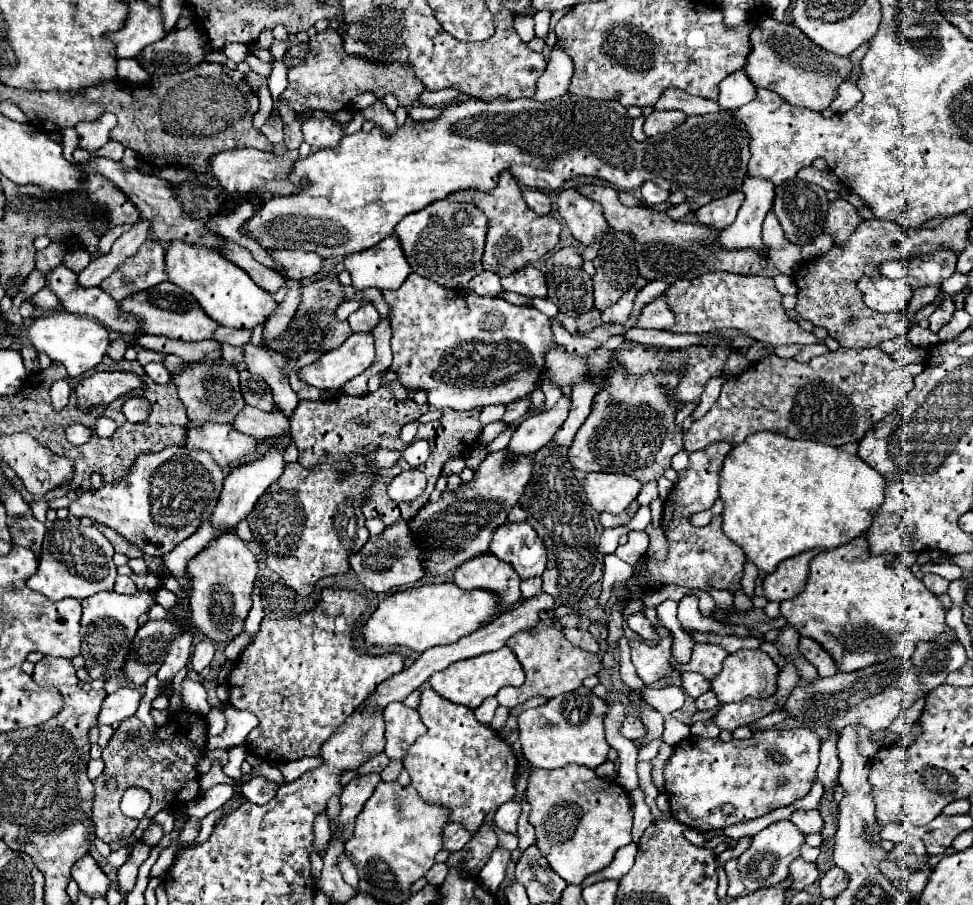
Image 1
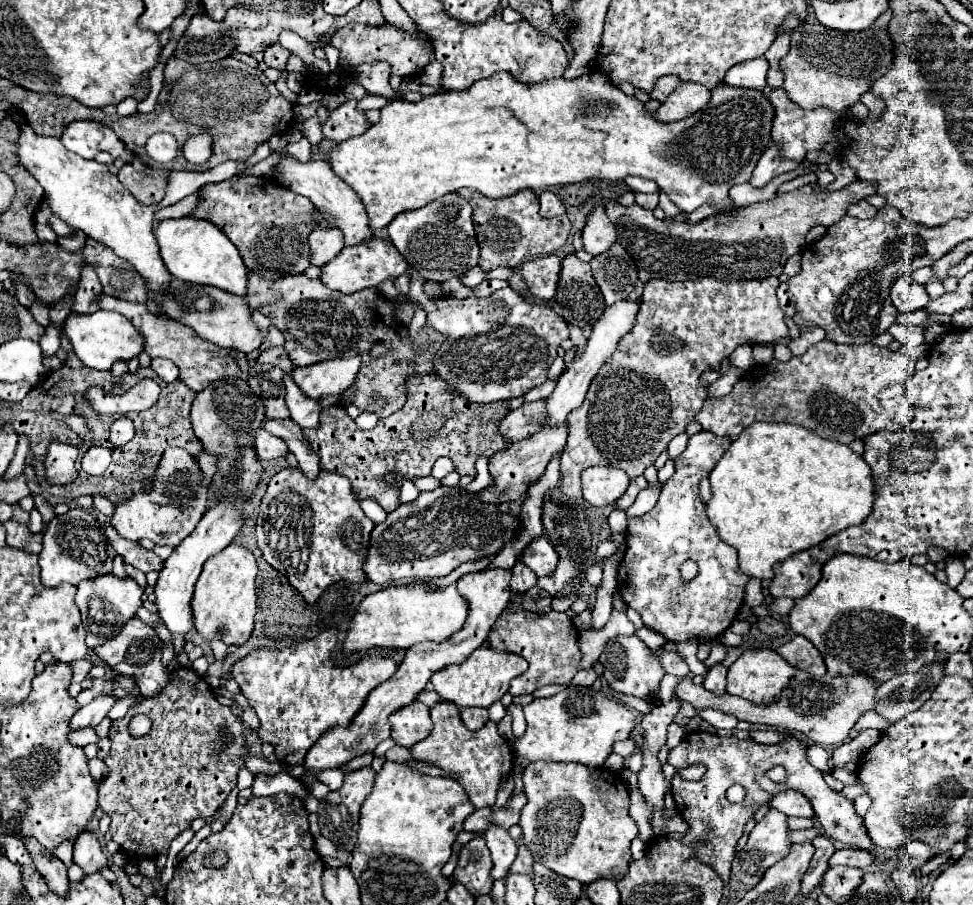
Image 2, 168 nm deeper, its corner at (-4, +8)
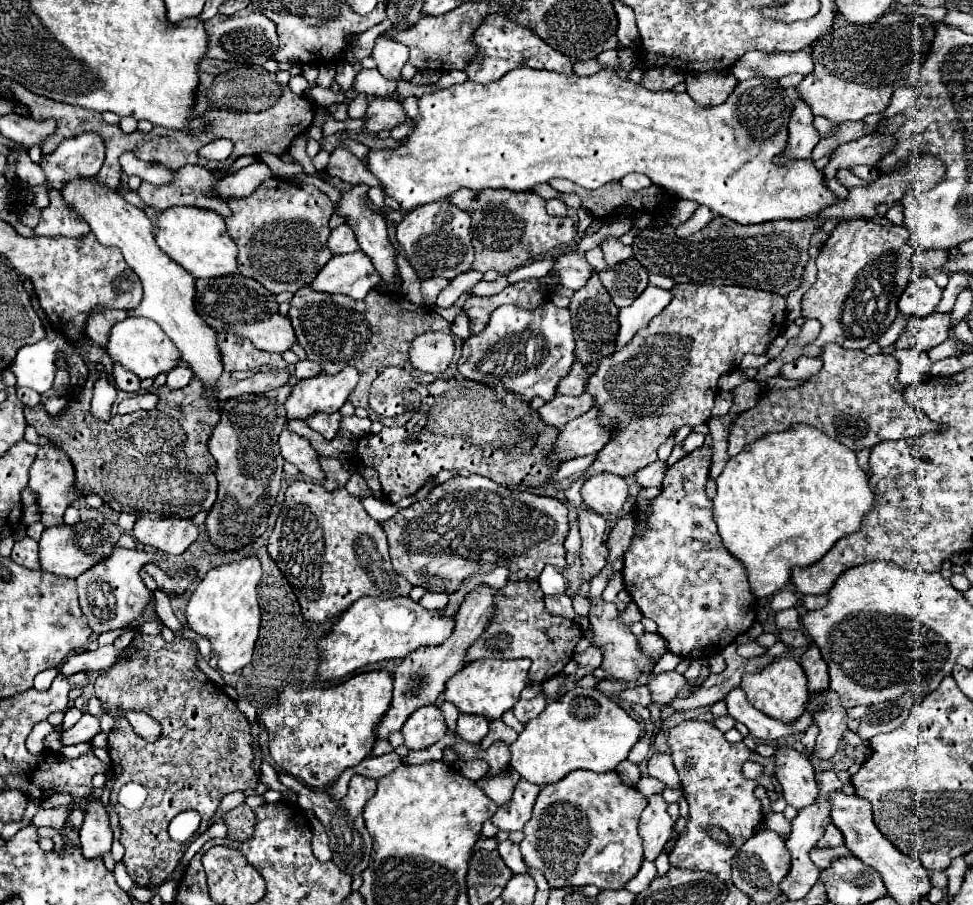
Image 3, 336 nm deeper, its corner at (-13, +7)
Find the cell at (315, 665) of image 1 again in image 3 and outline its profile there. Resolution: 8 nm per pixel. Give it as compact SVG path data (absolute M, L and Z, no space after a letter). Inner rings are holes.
M388 671L358 673L358 675L350 677L348 681L340 683L336 687L328 687L328 689L314 689L314 687L306 687L306 685L302 687L302 683L298 679L292 681L290 685L286 685L286 689L280 691L276 701L270 703L270 707L264 705L256 717L270 733L272 761L288 775L302 779L308 787L316 787L316 789L326 787L328 783L338 779L346 767L354 767L364 757L370 755L374 741L376 741L374 727L378 725L380 717L390 707L392 683L394 683L394 679Z

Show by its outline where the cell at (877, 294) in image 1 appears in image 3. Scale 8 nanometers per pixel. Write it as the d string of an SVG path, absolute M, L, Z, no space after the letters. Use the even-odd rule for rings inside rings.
M918 275L902 293L898 307L902 315L912 315L912 317L926 317L930 315L938 301L940 301L942 289L934 283L932 277L928 275Z

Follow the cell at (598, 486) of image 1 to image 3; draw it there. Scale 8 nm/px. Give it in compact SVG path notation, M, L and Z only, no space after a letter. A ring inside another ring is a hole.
M598 473L582 485L582 499L586 507L600 515L618 513L628 497L628 485L614 473Z

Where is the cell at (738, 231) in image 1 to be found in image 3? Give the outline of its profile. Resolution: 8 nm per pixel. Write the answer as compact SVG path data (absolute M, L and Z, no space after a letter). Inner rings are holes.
M798 99L788 123L788 145L786 145L786 151L780 153L778 159L774 159L776 165L784 165L796 159L810 159L812 149L820 141L820 135L814 129L812 119L814 115L810 107L802 99Z

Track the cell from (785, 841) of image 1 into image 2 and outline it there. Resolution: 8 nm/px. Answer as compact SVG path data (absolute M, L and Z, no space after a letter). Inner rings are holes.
M771 808L771 810L755 824L755 828L751 830L749 840L747 840L747 846L745 846L743 850L735 852L733 866L731 866L733 876L735 876L739 882L743 882L745 886L749 886L749 888L757 886L757 882L763 878L765 870L769 870L775 862L779 862L779 860L783 860L783 858L787 856L789 844L791 844L791 840L789 840L789 836L787 836L787 816L781 814L779 810Z

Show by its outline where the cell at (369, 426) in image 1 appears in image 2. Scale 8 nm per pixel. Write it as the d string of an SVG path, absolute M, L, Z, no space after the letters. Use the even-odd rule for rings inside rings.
M425 374L425 376L413 376L407 380L407 402L405 406L391 414L385 420L379 420L375 428L361 430L357 424L347 416L343 406L331 406L323 410L321 414L321 426L315 430L303 430L305 438L309 440L311 448L321 456L321 468L347 476L351 480L353 494L363 500L367 496L375 498L379 506L385 512L393 512L399 506L399 488L403 476L409 480L413 476L429 476L433 464L437 458L447 456L455 462L455 470L461 476L475 476L475 462L485 456L491 458L497 454L497 450L509 448L509 440L501 438L497 432L497 424L501 418L505 418L509 412L509 402L489 402L489 404L477 404L477 402L465 402L465 398L457 398L457 394L449 394L449 384L443 378L437 378L437 374ZM437 406L445 406L449 414L445 414L445 426L441 426L441 418L437 414L429 414L429 410L437 410Z

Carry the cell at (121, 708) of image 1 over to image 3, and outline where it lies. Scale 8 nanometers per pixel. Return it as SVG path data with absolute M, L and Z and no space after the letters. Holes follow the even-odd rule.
M84 713L82 719L72 729L62 733L62 743L64 745L84 743L84 741L90 741L96 733L100 733L100 719L90 713Z

